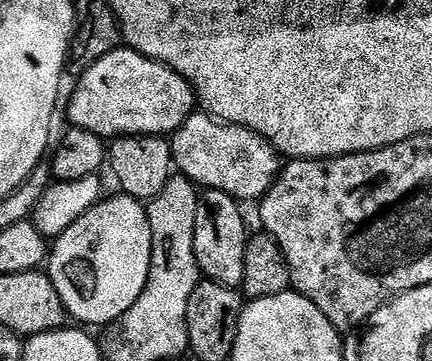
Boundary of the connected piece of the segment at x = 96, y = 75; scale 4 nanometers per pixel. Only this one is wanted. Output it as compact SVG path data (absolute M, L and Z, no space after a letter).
M120 47L105 59L97 59L76 81L67 105L70 124L104 139L174 135L197 109L195 92L186 79L130 47Z

